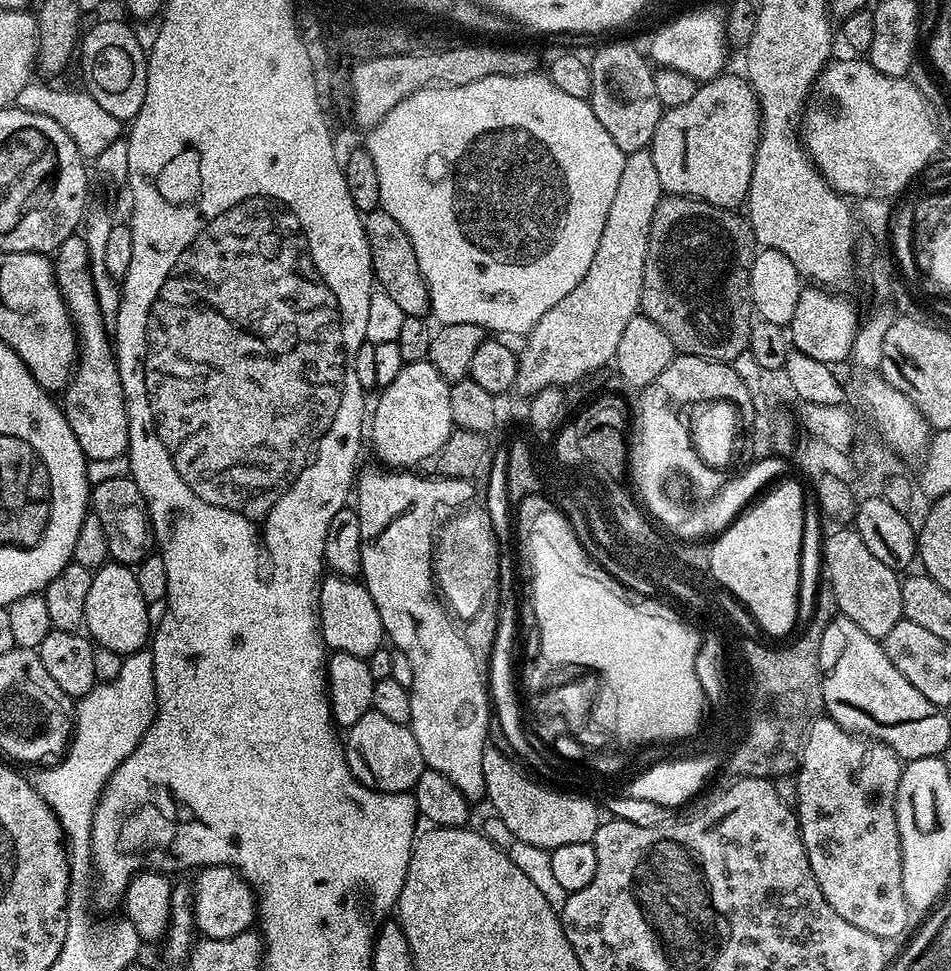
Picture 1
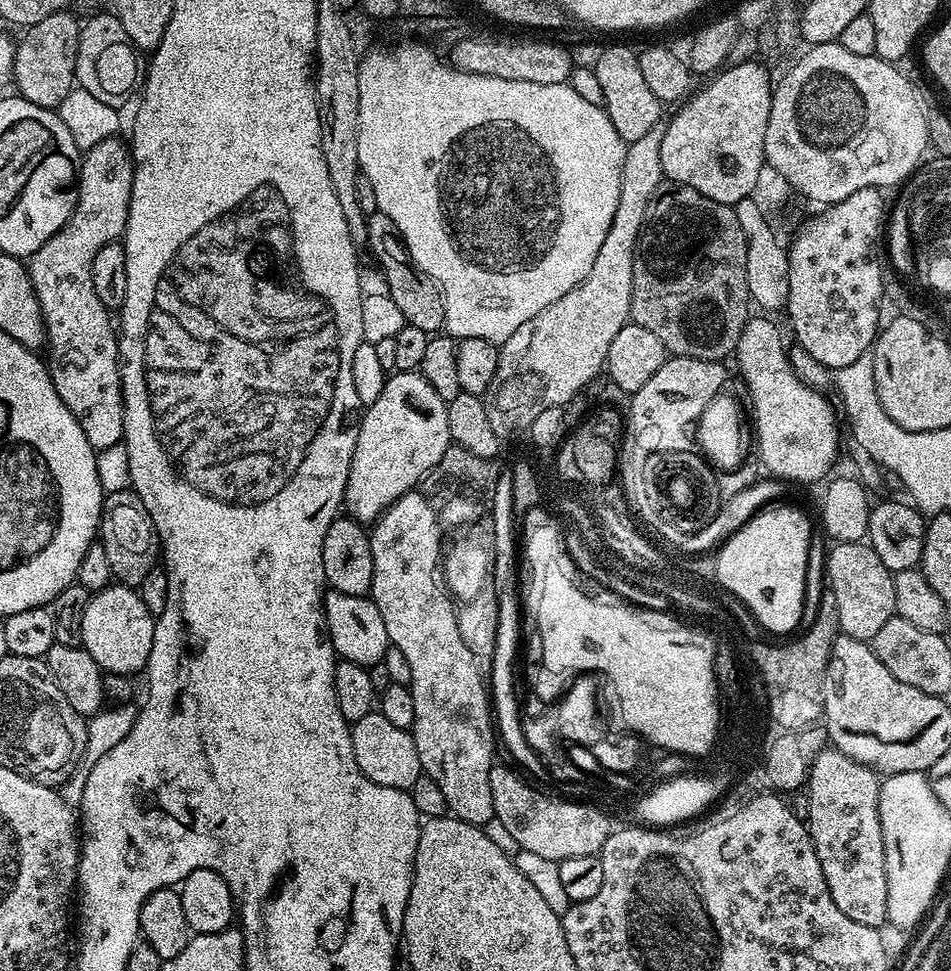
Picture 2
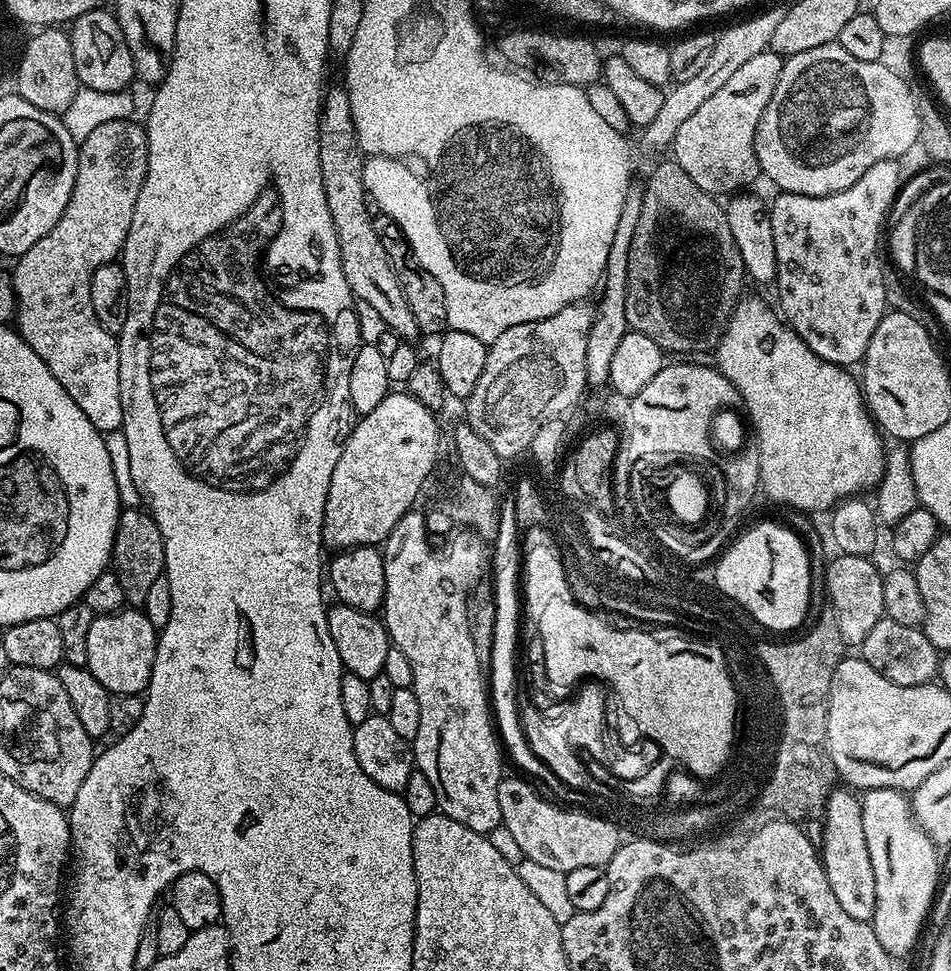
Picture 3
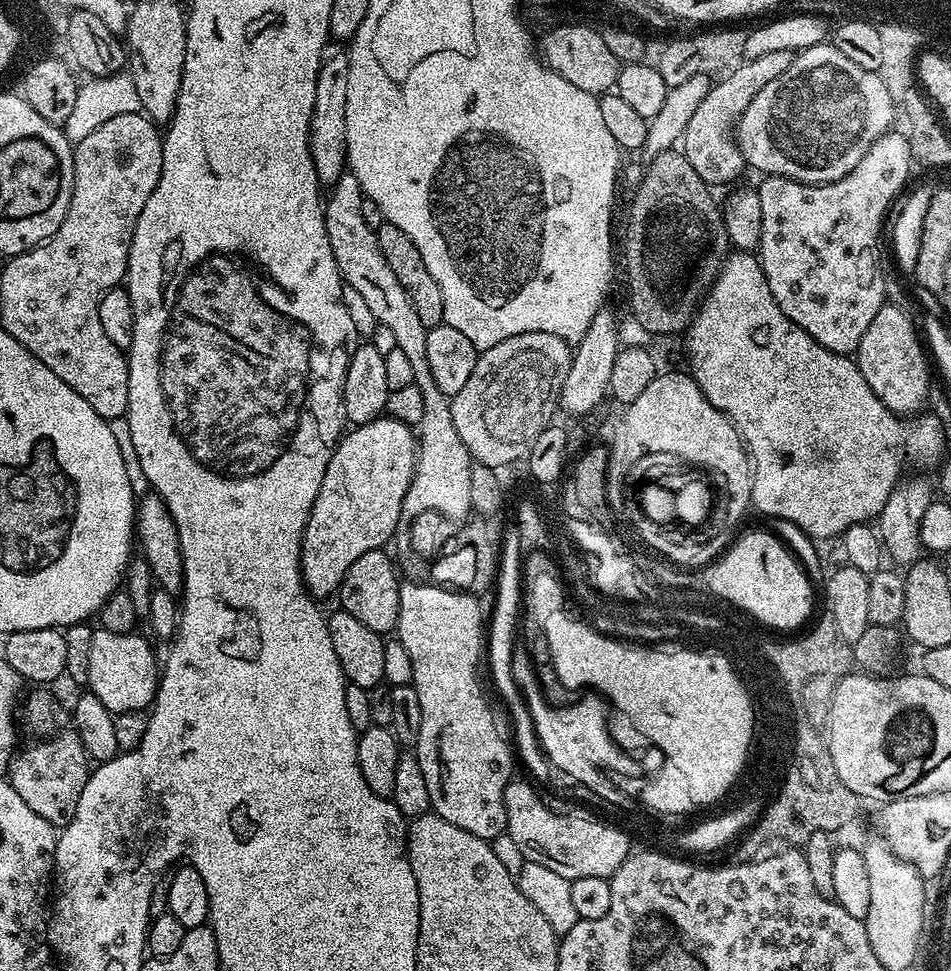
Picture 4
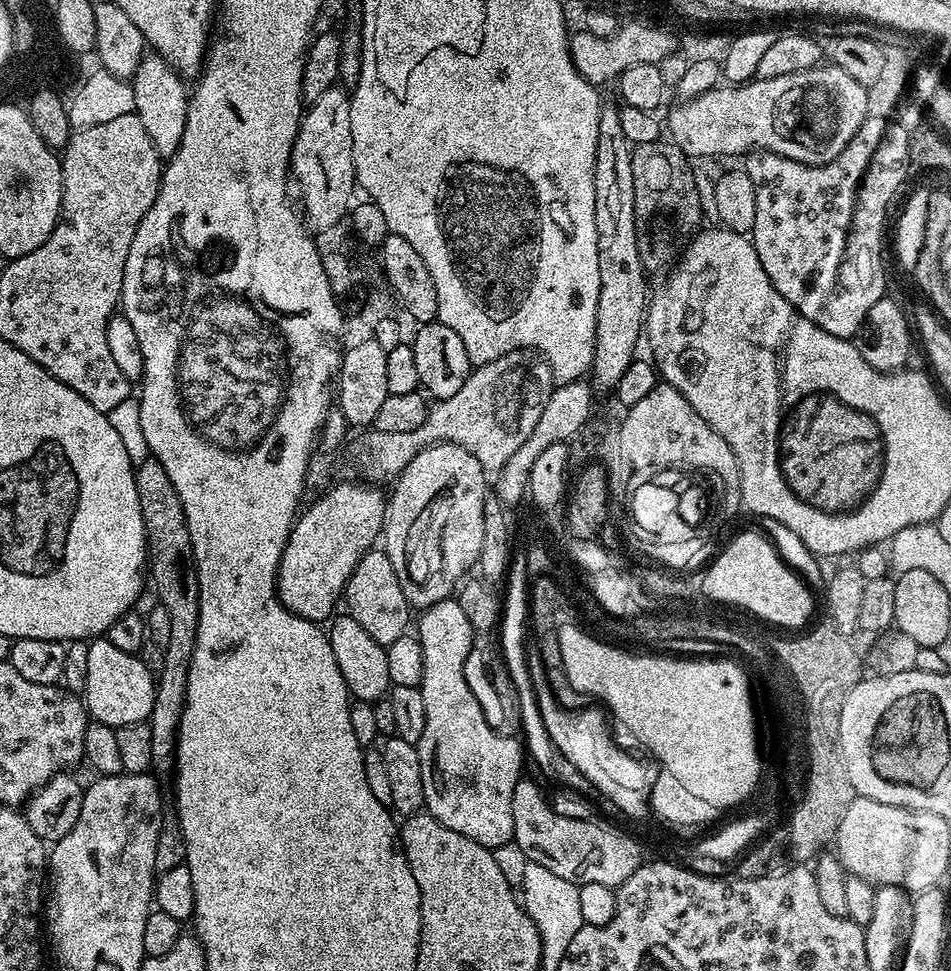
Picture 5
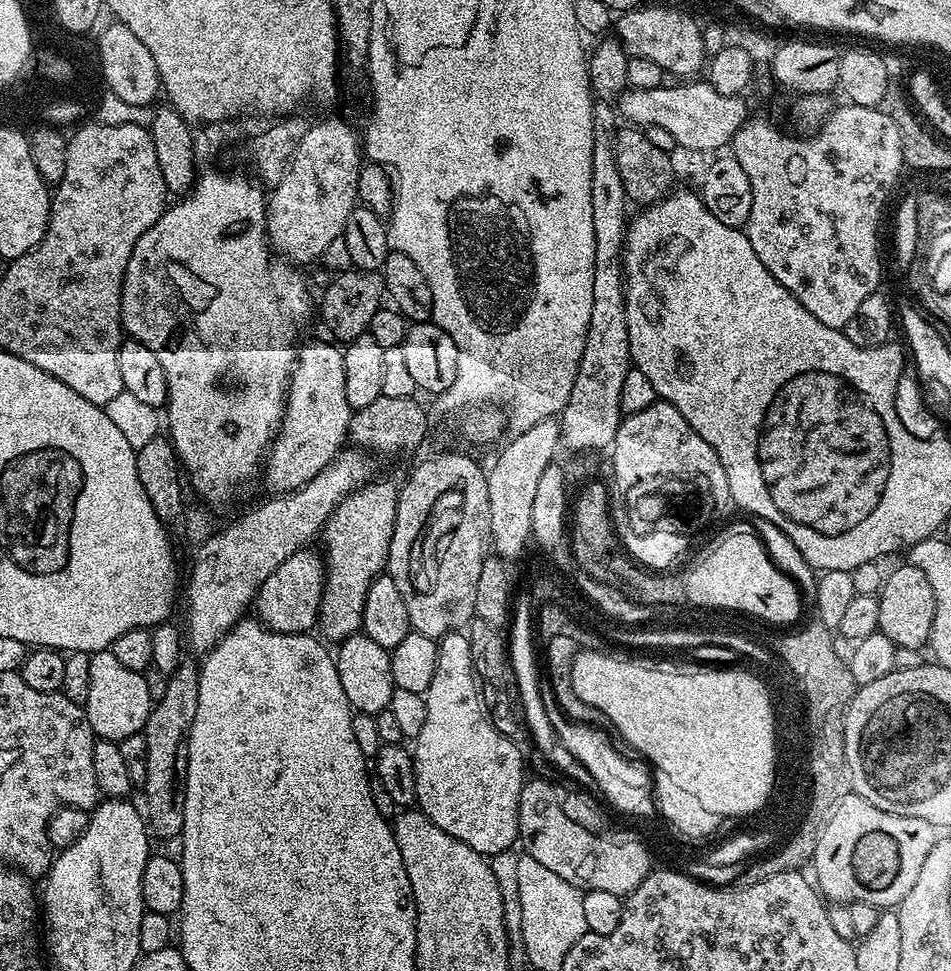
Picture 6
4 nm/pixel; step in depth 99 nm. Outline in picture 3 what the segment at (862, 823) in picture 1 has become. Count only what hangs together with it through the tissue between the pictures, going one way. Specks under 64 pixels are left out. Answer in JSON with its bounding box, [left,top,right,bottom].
[822,787,878,921]

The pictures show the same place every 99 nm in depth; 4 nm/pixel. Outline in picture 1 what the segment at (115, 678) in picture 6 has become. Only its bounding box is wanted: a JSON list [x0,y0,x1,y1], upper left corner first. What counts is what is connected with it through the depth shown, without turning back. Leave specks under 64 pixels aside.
[84,562,150,657]

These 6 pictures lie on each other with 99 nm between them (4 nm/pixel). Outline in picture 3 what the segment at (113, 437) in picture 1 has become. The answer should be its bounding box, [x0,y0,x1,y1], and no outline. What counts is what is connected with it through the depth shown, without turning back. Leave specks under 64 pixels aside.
[10,119,148,434]

